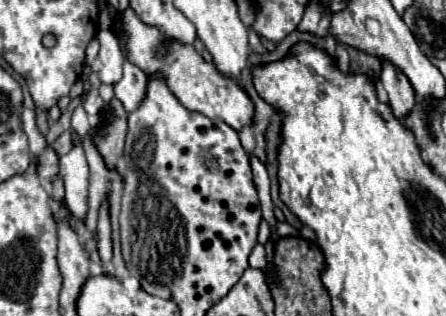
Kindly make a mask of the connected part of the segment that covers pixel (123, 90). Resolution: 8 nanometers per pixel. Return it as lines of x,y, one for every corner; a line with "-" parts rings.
118,31
116,33
118,41
120,41
120,49
124,53
124,75
118,83
114,83
114,95
116,99
122,101
124,109
130,113
138,107
138,103
142,101
142,95
146,93
146,73
136,67
132,61
128,61
128,55
126,55
126,33
124,31

